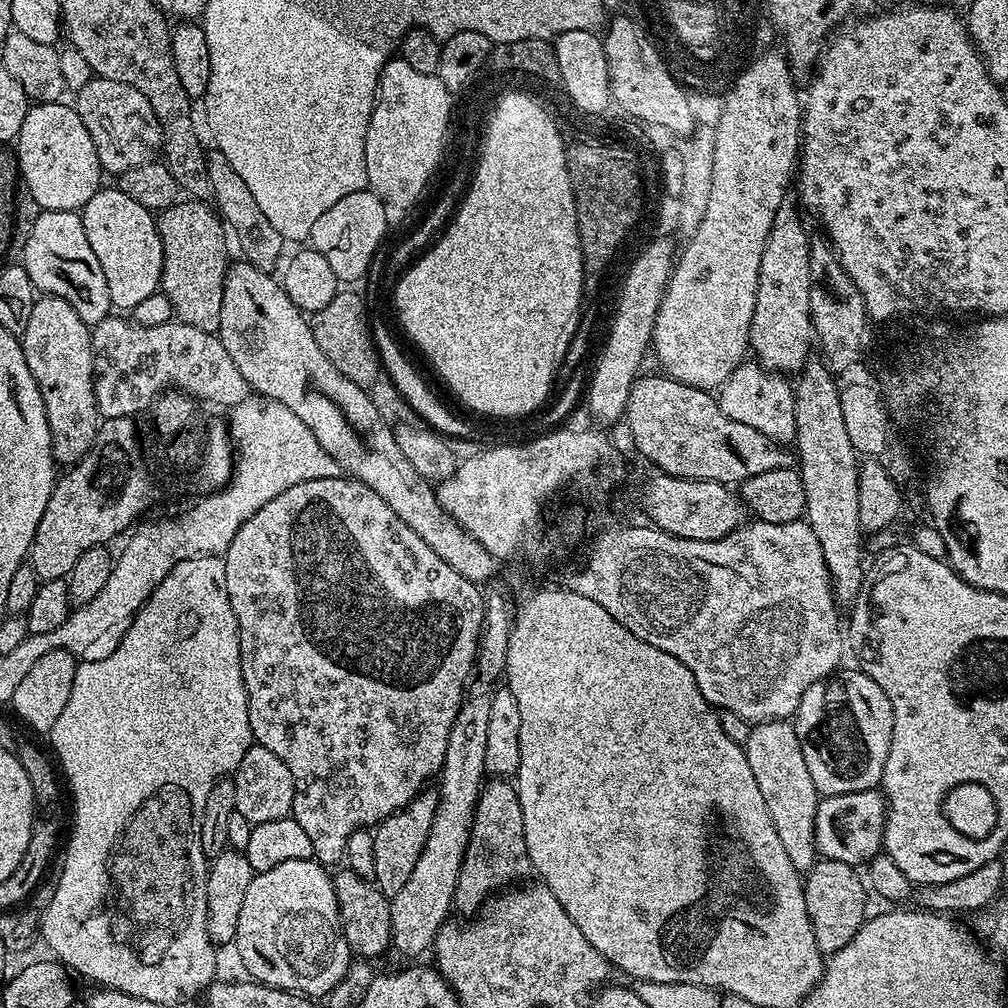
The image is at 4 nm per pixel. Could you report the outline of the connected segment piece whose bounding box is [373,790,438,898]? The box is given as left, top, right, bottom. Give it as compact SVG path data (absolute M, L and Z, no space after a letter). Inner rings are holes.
M425 790L408 803L407 808L392 813L374 828L374 883L387 897L392 897L402 890L406 878L410 878L410 870L414 870L414 862L418 862L418 854L422 854L422 846L426 846L426 838L430 834L432 819L436 813L438 796L435 791Z

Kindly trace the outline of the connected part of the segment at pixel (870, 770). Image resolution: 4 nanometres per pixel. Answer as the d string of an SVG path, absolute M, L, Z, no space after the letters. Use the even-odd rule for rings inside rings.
M837 670L824 680L814 682L814 686L802 694L794 717L806 770L810 770L810 778L814 778L816 791L824 796L876 788L884 773L886 754L890 754L890 738L894 734L894 710L890 698L886 698L886 690L862 671L844 671Z

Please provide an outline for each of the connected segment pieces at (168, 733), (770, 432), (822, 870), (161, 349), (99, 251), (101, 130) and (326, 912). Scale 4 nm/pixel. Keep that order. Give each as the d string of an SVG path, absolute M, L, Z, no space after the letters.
M199 556L198 558L190 558L189 560L178 562L170 570L170 574L166 578L162 578L162 582L152 591L152 597L145 602L144 607L140 609L140 612L134 618L134 622L130 626L126 638L122 638L118 650L114 650L114 654L110 654L106 658L98 658L98 662L85 660L77 663L76 673L74 674L74 686L70 686L70 699L66 701L66 710L62 710L62 714L58 714L58 722L54 722L50 739L52 739L53 750L60 755L61 765L59 764L59 767L62 769L62 772L62 767L64 767L64 772L68 775L68 784L72 787L72 796L76 799L76 825L72 828L72 837L69 838L68 849L64 852L64 868L61 867L59 869L58 890L54 890L54 898L50 898L50 906L46 906L46 910L40 919L39 935L50 944L55 959L59 963L63 964L69 970L75 970L77 968L82 975L89 976L92 980L97 980L97 985L120 989L126 994L141 996L150 1002L158 1002L162 1006L176 1004L183 996L196 996L199 992L201 995L207 989L208 985L217 979L217 945L208 934L208 865L210 860L209 857L204 855L202 842L200 841L202 809L206 807L206 797L210 795L212 784L231 777L235 773L237 766L242 762L242 758L246 758L246 750L250 750L254 743L252 731L250 730L248 695L246 694L244 679L242 678L242 662L240 661L240 622L236 619L234 610L230 606L230 598L226 594L226 566L221 557Z
M755 362L739 364L732 371L730 378L718 389L718 399L722 414L726 418L734 418L734 422L742 422L745 426L754 426L758 434L766 434L766 438L777 442L792 442L796 438L794 422L794 406L796 394L793 385L788 384L789 377L778 372L769 372Z
M817 859L813 868L809 868L803 877L804 897L806 898L806 914L810 914L810 922L814 930L814 938L818 942L820 952L831 954L842 950L854 934L863 926L868 908L868 900L864 897L866 884L855 867L837 860Z
M110 314L92 328L95 404L103 419L139 417L139 412L147 413L155 405L160 393L169 390L187 392L200 402L209 400L212 404L221 404L225 410L231 410L248 399L250 389L246 378L242 378L238 366L234 366L234 358L226 354L226 346L222 346L217 333L198 330L198 326L186 326L179 322L142 326L118 316L121 315Z
M115 186L101 187L94 198L84 204L82 215L86 242L90 242L90 250L94 250L98 266L102 266L113 309L136 309L138 302L146 302L146 298L159 289L162 278L164 247L156 229L157 217Z
M96 76L82 90L74 94L74 107L82 126L86 126L94 142L94 150L100 155L100 167L105 173L119 174L134 170L134 166L151 164L161 155L164 147L162 126L146 98L122 82L110 82L110 78Z
M310 859L282 862L282 866L274 866L274 870L255 873L249 888L246 889L246 899L242 901L242 914L238 914L234 947L236 947L237 954L240 955L241 962L244 963L245 970L249 972L247 975L253 981L267 984L269 988L280 988L283 992L295 992L309 998L327 997L328 993L334 990L334 986L338 986L338 982L342 982L342 978L346 978L346 970L354 963L353 950L344 937L344 923L340 920L338 898L334 894L329 869L315 859Z

